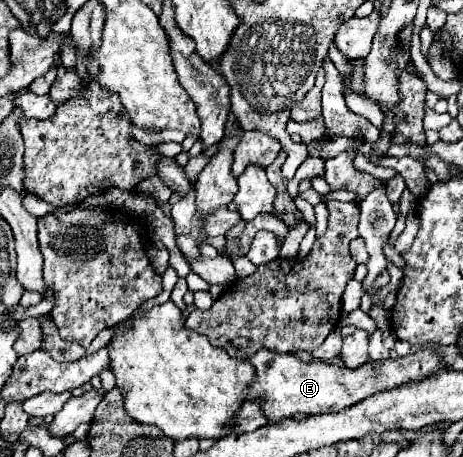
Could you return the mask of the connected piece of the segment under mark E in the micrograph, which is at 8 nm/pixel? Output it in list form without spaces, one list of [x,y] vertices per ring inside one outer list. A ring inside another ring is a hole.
[[[259,349],[249,359],[255,367],[255,379],[249,385],[247,401],[261,401],[261,411],[269,421],[283,421],[285,417],[295,415],[317,415],[317,413],[335,413],[357,401],[371,397],[373,393],[381,393],[385,389],[395,389],[405,381],[413,381],[413,377],[425,377],[425,373],[435,373],[443,369],[435,349],[417,349],[415,353],[399,359],[389,359],[379,365],[365,363],[357,369],[345,369],[327,361],[311,361],[305,363],[295,355],[279,355],[271,349]]]

